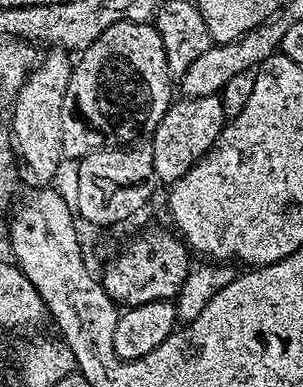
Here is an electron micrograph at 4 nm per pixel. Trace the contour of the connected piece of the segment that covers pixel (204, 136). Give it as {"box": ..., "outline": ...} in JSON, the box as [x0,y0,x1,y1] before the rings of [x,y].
{"box":[148,94,228,184],"outline":[[[217,94],[210,96],[179,98],[171,102],[170,108],[164,113],[160,125],[156,125],[148,146],[152,149],[152,165],[156,165],[156,177],[163,184],[176,182],[192,165],[206,156],[207,151],[220,137],[228,118]]]}

